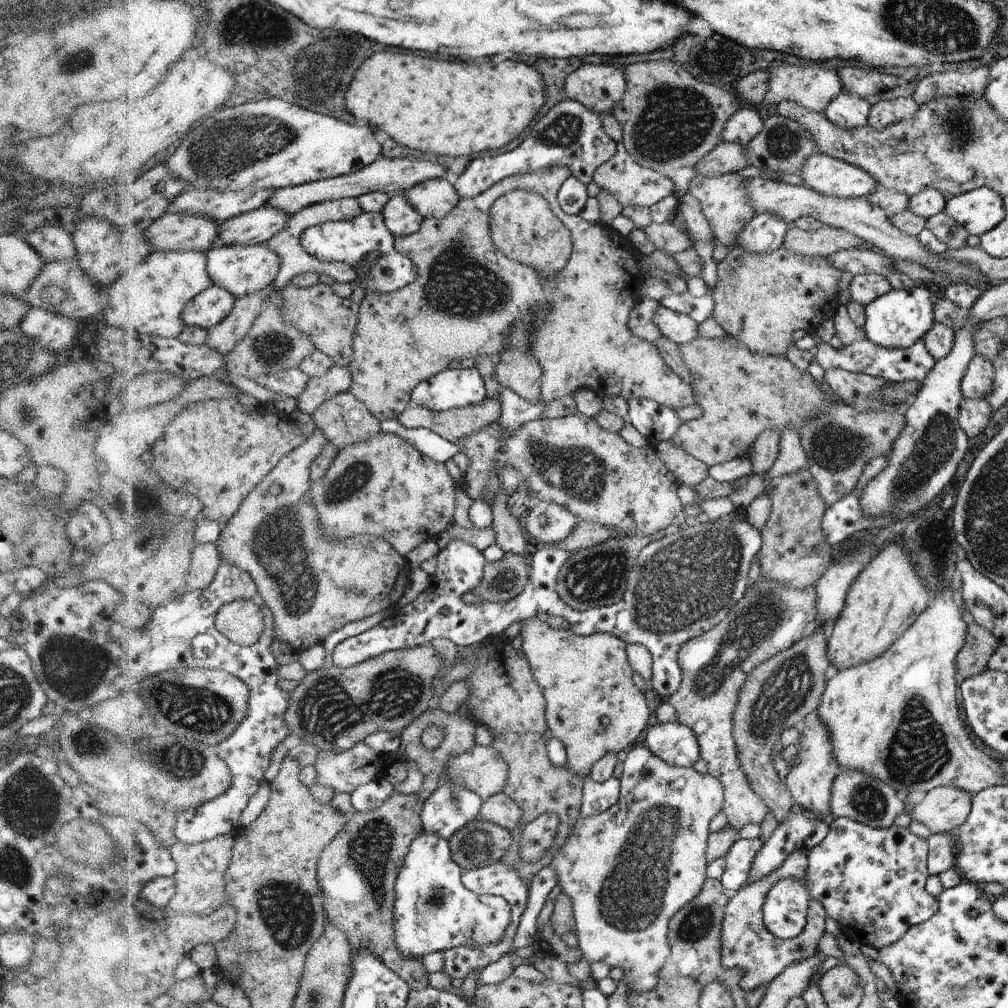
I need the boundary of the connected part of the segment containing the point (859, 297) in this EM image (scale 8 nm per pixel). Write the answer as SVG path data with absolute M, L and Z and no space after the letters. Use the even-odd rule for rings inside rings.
M879 274L854 275L849 289L851 301L860 303L865 308L892 290L889 280Z

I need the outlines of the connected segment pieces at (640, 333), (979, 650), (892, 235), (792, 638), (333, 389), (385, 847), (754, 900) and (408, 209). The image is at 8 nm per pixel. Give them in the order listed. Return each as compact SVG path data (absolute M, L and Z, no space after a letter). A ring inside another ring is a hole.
M642 297L636 302L630 312L628 328L638 337L653 343L661 334L657 324L654 324L654 311L660 306L659 302L648 297Z
M966 618L967 638L960 651L960 676L966 680L987 669L988 661L999 647L999 640L972 618Z
M760 176L744 179L743 185L747 189L747 195L751 200L751 205L754 207L756 215L772 213L791 225L800 220L802 216L812 216L812 218L820 220L820 222L829 227L836 227L849 233L855 233L868 247L880 250L895 260L912 260L912 262L918 262L918 264L926 268L939 272L942 275L941 282L948 283L952 282L953 278L961 278L961 281L971 282L973 280L976 284L982 277L986 278L979 271L977 265L966 266L967 262L944 261L940 260L939 255L936 253L929 253L918 237L910 236L896 228L887 212L878 205L872 205L867 197L847 199L829 197L813 191L804 184L799 186L790 185L782 181L764 179Z
M760 576L744 591L743 598L732 607L726 619L678 651L682 686L666 700L675 706L677 721L688 725L698 736L706 772L716 777L723 788L722 811L729 826L737 831L747 825L762 824L771 812L749 784L738 760L732 731L739 692L759 664L788 650L815 624L818 598L814 585L797 589Z
M336 365L327 375L311 380L309 389L297 400L298 407L302 412L314 415L325 402L350 388L352 388L350 368Z
M394 791L382 806L373 808L372 812L352 814L346 828L324 851L319 864L319 879L326 894L329 922L349 932L356 951L372 949L375 956L378 955L392 972L404 979L410 990L419 991L429 987L429 974L421 963L422 959L407 959L395 945L395 880L402 863L405 862L410 843L421 834L423 808L424 800L419 797L418 793L404 794Z
M796 850L786 857L786 860L768 876L757 880L750 886L743 886L737 893L730 894L730 900L724 908L720 947L722 948L722 963L727 969L742 969L743 978L739 980L740 988L746 992L754 991L756 987L768 984L774 980L787 966L800 959L805 959L818 952L820 938L825 931L827 911L824 905L812 899L807 908L807 923L803 931L791 939L781 939L772 933L764 921L764 904L768 900L769 892L776 883L784 878L795 878L796 881L806 881L809 866L808 854L803 850Z
M401 192L392 196L382 213L386 228L394 238L412 235L423 224L423 216L411 207Z

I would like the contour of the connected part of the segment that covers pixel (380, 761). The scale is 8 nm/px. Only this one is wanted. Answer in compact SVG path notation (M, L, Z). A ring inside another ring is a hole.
M366 741L358 743L351 751L334 752L333 750L322 750L316 764L318 770L318 784L331 786L336 793L356 792L361 786L381 778L385 762L392 760L384 759L377 754Z

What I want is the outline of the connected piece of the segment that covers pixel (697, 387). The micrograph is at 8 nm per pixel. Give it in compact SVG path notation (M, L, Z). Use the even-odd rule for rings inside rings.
M732 335L713 339L696 336L694 340L679 345L679 349L680 357L691 373L694 403L702 408L702 417L681 424L669 441L709 467L730 462L753 448L754 442L766 430L777 431L781 436L792 428L800 436L803 427L819 413L826 413L839 403L846 404L828 384L825 383L823 387L808 370L796 368L786 356L752 352L738 337Z

